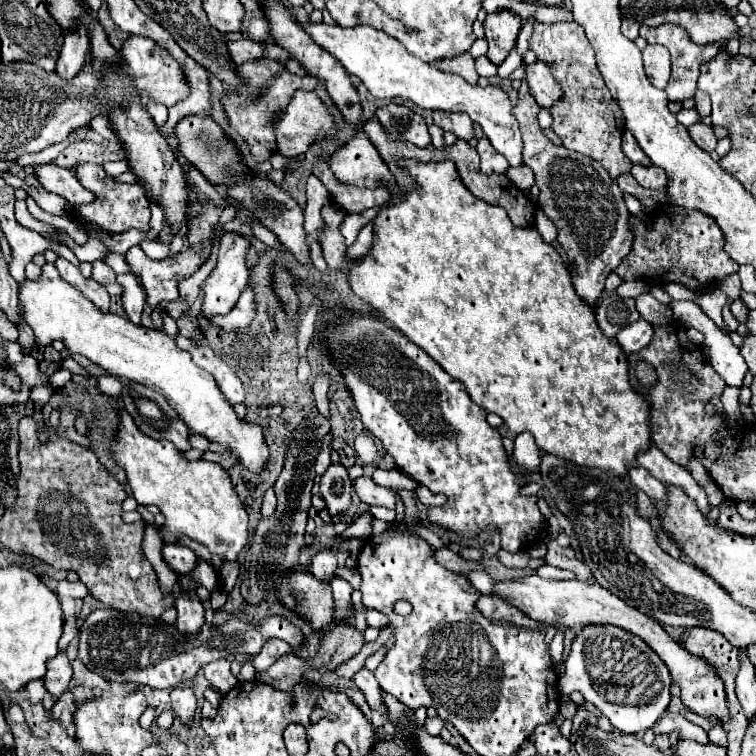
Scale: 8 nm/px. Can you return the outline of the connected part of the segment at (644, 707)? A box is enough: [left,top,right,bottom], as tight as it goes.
[558,626,672,734]

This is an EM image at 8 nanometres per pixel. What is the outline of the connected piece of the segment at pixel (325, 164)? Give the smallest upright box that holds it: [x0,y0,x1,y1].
[312,158,388,214]

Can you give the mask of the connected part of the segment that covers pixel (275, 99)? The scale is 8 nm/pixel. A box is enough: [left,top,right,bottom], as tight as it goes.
[224,58,318,162]

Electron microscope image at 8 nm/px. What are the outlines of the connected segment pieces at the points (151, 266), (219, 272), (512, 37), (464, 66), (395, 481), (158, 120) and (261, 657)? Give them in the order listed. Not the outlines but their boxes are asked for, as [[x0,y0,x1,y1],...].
[[126,240,212,308],[200,232,252,320],[484,10,522,66],[434,54,478,84],[372,468,418,491],[144,100,168,127],[253,639,292,671]]

